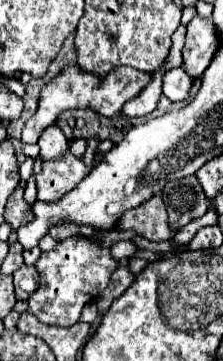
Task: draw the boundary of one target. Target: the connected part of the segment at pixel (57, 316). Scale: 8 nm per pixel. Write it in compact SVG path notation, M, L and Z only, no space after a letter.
M71 236L61 240L55 250L43 252L35 268L39 272L39 288L29 296L27 312L37 316L43 324L73 326L79 322L83 306L105 290L111 274L117 270L117 262L107 248L99 248L83 236Z

